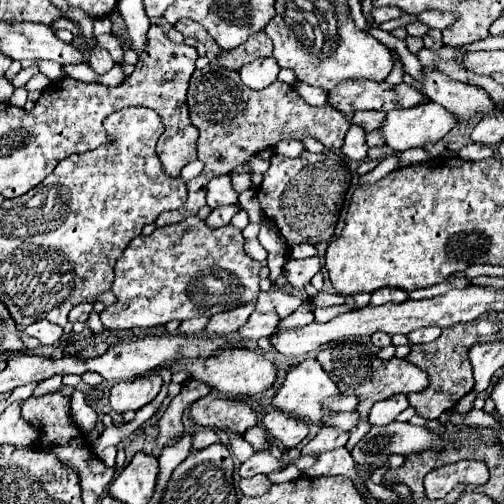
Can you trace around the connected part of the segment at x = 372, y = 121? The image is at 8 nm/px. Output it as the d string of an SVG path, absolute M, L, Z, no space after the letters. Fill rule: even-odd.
M359 110L351 116L351 124L357 124L365 130L377 130L379 124L383 122L383 112L375 112L375 110Z

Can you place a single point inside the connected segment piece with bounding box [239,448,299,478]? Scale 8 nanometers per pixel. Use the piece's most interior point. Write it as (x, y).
(261, 463)

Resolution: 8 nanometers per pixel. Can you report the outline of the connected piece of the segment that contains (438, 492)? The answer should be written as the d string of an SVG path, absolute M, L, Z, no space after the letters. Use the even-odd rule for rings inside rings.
M461 460L455 464L445 464L441 468L431 470L425 476L425 494L435 498L445 498L459 484L465 486L483 486L489 478L489 470L483 462L477 460Z

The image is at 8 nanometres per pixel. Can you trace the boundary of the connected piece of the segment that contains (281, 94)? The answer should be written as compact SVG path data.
M205 66L203 70L195 70L189 82L189 94L187 94L189 114L191 122L199 130L197 140L197 158L205 164L203 172L187 182L187 202L183 208L175 212L167 212L167 224L179 222L187 216L195 216L205 206L207 196L207 184L213 176L229 174L239 164L243 164L251 154L257 154L265 148L273 148L283 138L303 140L305 136L313 136L323 146L329 148L341 148L345 134L349 130L349 120L343 112L331 108L331 106L311 106L307 104L293 86L287 86L283 82L273 82L271 86L263 90L251 90L247 88L237 70L219 68L219 66Z

